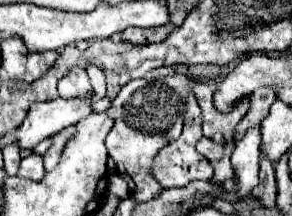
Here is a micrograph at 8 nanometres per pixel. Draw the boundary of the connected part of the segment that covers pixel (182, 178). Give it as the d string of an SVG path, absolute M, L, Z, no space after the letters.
M190 95L188 101L186 101L184 131L182 131L182 135L176 141L172 141L172 145L166 145L156 155L156 161L154 161L154 177L162 185L166 185L166 187L184 187L184 185L188 185L190 181L196 181L196 179L204 179L204 181L210 179L212 173L214 173L214 169L212 169L210 161L196 151L196 143L200 139L202 139L202 111L200 111L194 95Z

